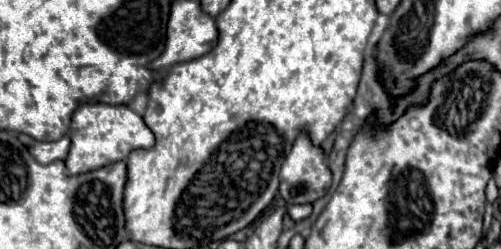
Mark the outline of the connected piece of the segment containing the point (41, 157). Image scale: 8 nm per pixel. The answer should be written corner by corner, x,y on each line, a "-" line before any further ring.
18,135
18,139
28,147
28,151
32,151
32,157
34,157
38,163
42,163
42,165
52,163
52,161
58,161
58,159
66,159
68,149
70,149
70,139
68,139
68,135
64,135
62,139
52,141
52,143
36,141
36,139
32,139
30,135

